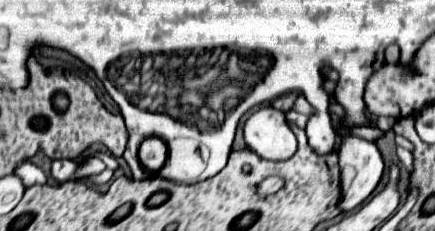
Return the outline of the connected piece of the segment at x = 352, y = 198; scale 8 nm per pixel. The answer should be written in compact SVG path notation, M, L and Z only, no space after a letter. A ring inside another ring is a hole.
M349 136L339 150L341 166L341 202L339 208L349 212L357 208L379 184L383 158L375 144Z

